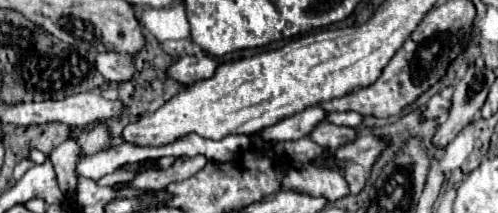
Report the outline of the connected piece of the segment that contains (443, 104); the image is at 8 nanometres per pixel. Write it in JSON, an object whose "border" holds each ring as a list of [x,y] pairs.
{"border":[[[434,95],[428,105],[426,105],[426,113],[422,117],[438,117],[438,119],[446,119],[448,117],[448,109],[450,109],[450,101],[448,99],[442,99],[440,95]]]}

